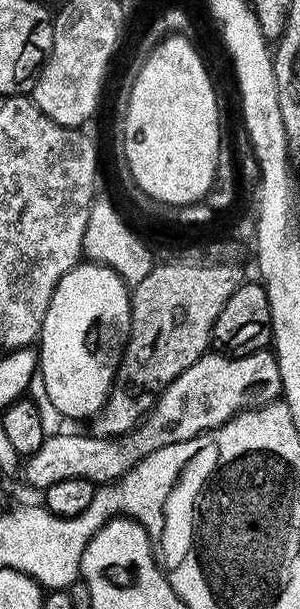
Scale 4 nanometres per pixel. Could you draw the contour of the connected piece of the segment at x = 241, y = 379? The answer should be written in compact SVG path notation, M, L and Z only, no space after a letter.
M269 349L257 350L254 354L240 354L237 356L227 356L225 353L207 352L202 355L192 368L184 368L168 388L164 388L158 395L154 407L149 414L138 423L134 429L127 434L122 434L118 438L96 438L89 432L83 434L51 434L36 448L34 454L29 455L24 462L24 474L38 492L46 491L56 480L72 480L73 478L83 478L95 484L109 484L121 479L133 466L152 452L164 448L168 444L176 444L184 440L192 440L201 434L209 434L212 430L217 430L219 426L235 418L237 414L243 414L245 410L258 410L261 406L267 406L269 402L279 401L282 393L280 378L280 368L277 366L275 355Z

